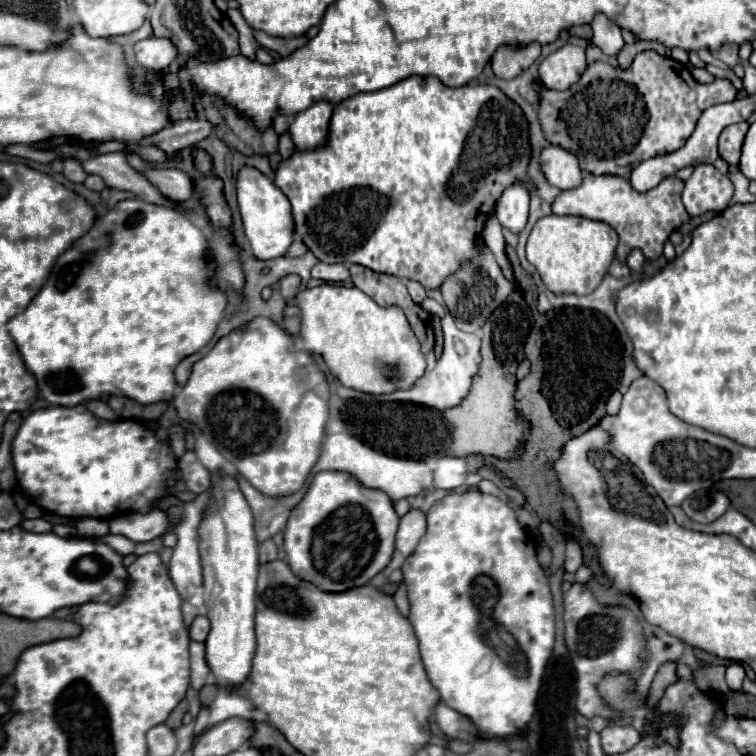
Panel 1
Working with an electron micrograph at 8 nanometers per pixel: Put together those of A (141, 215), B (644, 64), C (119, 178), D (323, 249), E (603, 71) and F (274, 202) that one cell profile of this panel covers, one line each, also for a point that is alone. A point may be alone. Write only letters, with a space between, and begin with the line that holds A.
A
B E
C
D
F

